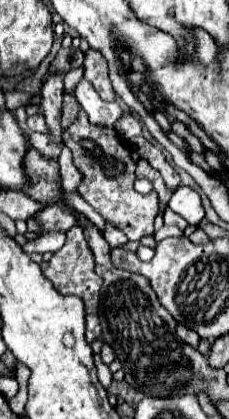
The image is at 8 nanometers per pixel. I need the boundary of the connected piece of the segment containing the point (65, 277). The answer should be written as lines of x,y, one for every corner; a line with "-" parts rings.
72,227
66,231
66,243
60,251
54,253
50,259
48,269
44,269
44,275
52,281
58,293
62,295
78,295
84,301
86,307
86,339
94,341
100,337
100,321
98,321
98,297
100,297
100,285
102,279
94,271
94,257
90,247
86,245
86,239
82,235
80,227

